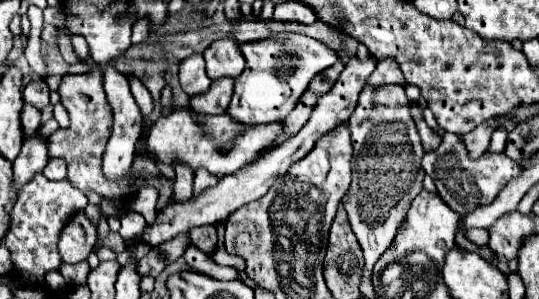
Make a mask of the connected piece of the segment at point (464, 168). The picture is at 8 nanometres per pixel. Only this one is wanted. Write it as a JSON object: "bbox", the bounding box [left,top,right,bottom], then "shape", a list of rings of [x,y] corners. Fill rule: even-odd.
{"bbox":[423,132,521,216],"shape":[[[449,132],[443,134],[439,148],[425,152],[423,170],[433,178],[443,202],[463,216],[469,214],[471,210],[475,210],[477,206],[491,204],[495,200],[495,196],[503,190],[503,186],[511,178],[519,176],[519,172],[521,172],[519,164],[515,164],[515,160],[511,160],[503,154],[485,152],[479,160],[469,158],[469,152],[467,152],[461,136],[449,134]]]}

